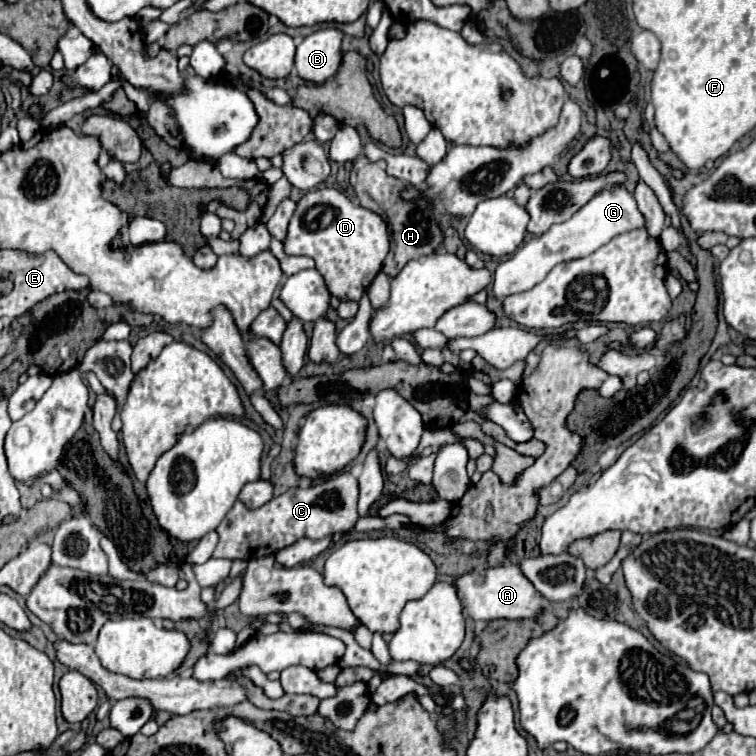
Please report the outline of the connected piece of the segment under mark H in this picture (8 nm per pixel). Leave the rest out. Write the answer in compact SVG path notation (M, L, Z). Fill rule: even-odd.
M362 153L354 161L354 167L350 171L350 183L362 207L372 209L382 218L386 218L390 239L390 250L383 262L383 272L386 275L394 277L394 273L400 273L408 261L432 255L444 245L444 231L440 227L440 219L434 213L434 203L426 201L426 197L418 197L418 201L402 201L402 189L406 189L406 183L386 173L384 159L372 163Z

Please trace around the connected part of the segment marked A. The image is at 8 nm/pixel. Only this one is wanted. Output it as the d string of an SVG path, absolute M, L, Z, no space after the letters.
M504 563L494 569L474 569L454 581L458 597L474 621L494 621L494 619L530 619L542 613L544 597L522 577L522 569L514 563Z

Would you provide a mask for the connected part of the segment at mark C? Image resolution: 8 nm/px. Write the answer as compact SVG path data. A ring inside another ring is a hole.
M340 473L334 479L328 479L314 487L294 487L286 493L272 497L266 505L258 509L246 509L242 501L236 501L228 515L218 525L216 533L220 537L214 557L218 559L254 559L264 555L274 555L276 551L292 545L302 537L322 539L330 533L348 531L356 519L356 501L358 501L358 481L350 473Z

